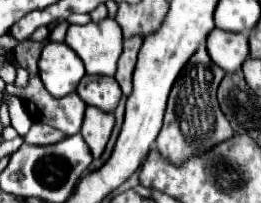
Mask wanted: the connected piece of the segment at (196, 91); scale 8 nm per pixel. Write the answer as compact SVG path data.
M199 46L199 50L191 56L191 62L185 66L185 70L181 70L179 78L175 80L165 110L163 128L153 144L153 148L173 166L181 166L193 156L207 154L215 146L227 142L227 138L233 136L233 130L223 112L219 110L215 98L217 86L223 76L225 72L211 62L205 46Z

